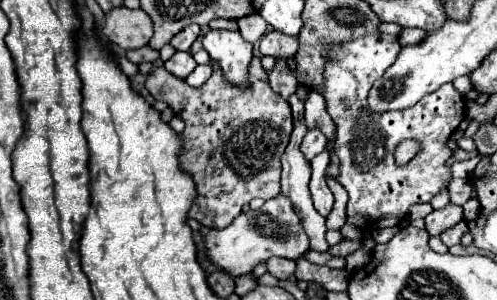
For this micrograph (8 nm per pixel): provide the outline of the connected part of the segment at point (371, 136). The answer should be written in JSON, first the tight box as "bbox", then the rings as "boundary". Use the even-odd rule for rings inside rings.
{"bbox":[318,33,466,233],"boundary":[[[374,33],[366,37],[358,37],[354,41],[330,45],[326,53],[326,67],[324,67],[324,83],[318,89],[326,101],[326,111],[330,113],[334,125],[336,125],[336,155],[340,157],[340,185],[348,191],[348,223],[360,227],[364,233],[372,233],[376,229],[384,227],[396,227],[408,213],[408,209],[416,203],[430,203],[434,195],[440,191],[446,191],[452,181],[452,171],[448,165],[450,149],[446,147],[448,137],[458,129],[460,121],[466,117],[466,101],[464,97],[454,89],[452,83],[442,85],[438,91],[426,95],[422,101],[418,101],[410,109],[402,111],[390,111],[390,113],[370,113],[366,109],[366,97],[372,83],[380,77],[380,71],[388,67],[388,59],[396,59],[400,53],[400,43],[396,35],[384,35]],[[404,139],[418,139],[422,141],[422,151],[404,167],[398,167],[394,163],[394,151],[396,145]]]}

